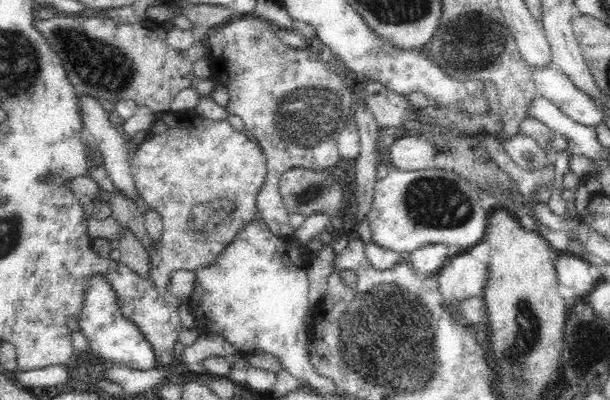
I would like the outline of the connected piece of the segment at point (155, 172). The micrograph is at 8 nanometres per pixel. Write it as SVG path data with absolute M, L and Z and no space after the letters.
M195 109L184 111L165 111L156 116L156 119L151 124L151 127L147 130L144 141L137 147L135 154L130 159L130 169L132 170L132 177L136 184L136 189L153 210L156 210L161 216L164 224L163 234L159 240L153 240L153 246L156 252L149 253L152 263L152 270L150 271L150 279L154 286L161 292L167 292L170 286L171 273L178 270L197 271L198 269L215 265L220 256L225 251L225 246L229 246L229 242L233 241L233 238L237 235L237 232L241 232L249 222L258 220L260 218L259 211L257 211L257 194L261 190L265 182L265 176L267 176L267 159L264 150L253 139L249 139L244 131L235 129L227 119L211 121L205 119L195 112Z

